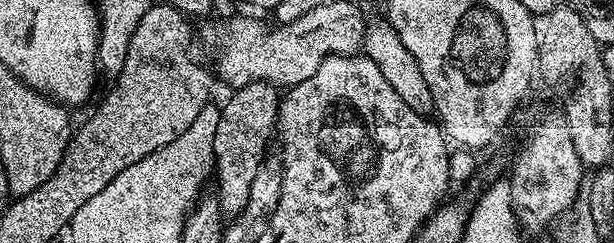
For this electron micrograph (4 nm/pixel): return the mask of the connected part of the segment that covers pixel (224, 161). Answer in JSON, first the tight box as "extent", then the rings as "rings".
{"extent":[212,81,281,217],"rings":[[[254,81],[250,85],[242,85],[231,92],[225,103],[220,107],[220,116],[218,117],[218,129],[214,133],[212,142],[212,158],[214,160],[214,179],[216,175],[216,191],[214,198],[220,202],[220,213],[224,217],[233,217],[242,213],[246,206],[246,201],[250,196],[250,185],[253,184],[254,177],[264,166],[266,156],[264,150],[268,147],[268,142],[273,142],[274,132],[278,127],[280,118],[281,92],[273,84]]]}

